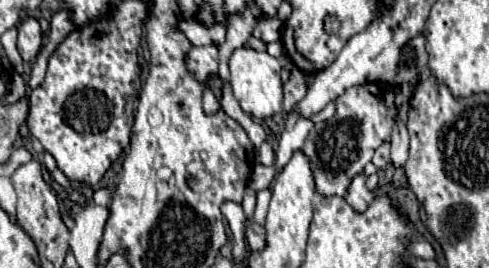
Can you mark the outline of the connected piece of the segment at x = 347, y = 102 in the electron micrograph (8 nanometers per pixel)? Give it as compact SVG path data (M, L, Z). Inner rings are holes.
M362 84L348 88L342 96L338 96L336 114L326 122L314 124L302 148L304 154L312 160L318 194L346 196L352 176L364 170L364 166L372 160L374 150L384 140L390 140L394 120L396 120L394 94L388 88L382 88L378 84Z

